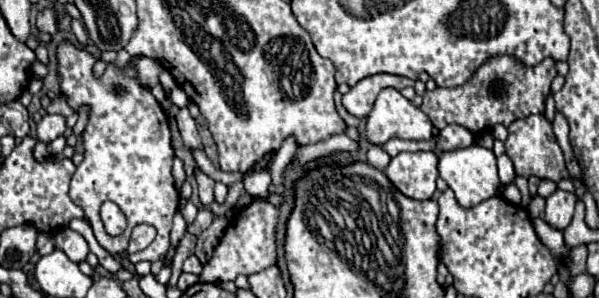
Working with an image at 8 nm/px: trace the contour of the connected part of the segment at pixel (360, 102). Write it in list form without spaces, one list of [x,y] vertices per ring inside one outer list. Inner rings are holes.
[[[377,73],[377,75],[365,77],[343,95],[343,107],[353,117],[365,119],[371,113],[375,95],[379,95],[379,91],[383,87],[395,87],[401,91],[403,87],[413,87],[413,83],[415,81],[411,81],[407,77],[399,77],[399,75],[391,75],[391,73]]]

